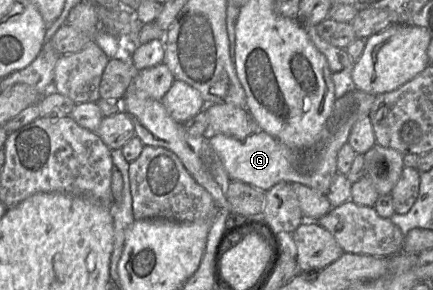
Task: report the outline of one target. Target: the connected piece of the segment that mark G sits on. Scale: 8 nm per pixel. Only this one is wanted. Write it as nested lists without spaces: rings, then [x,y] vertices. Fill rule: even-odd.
[[[354,88],[336,98],[318,140],[307,148],[288,147],[261,130],[243,139],[210,134],[210,144],[220,156],[231,180],[241,181],[264,191],[280,182],[297,182],[327,195],[332,180],[338,173],[338,152],[348,142],[354,124],[369,115],[375,97],[376,95]]]

